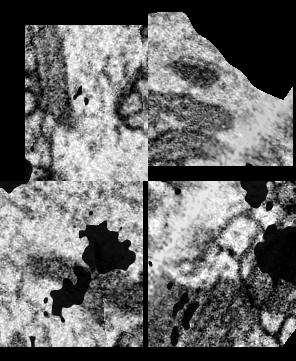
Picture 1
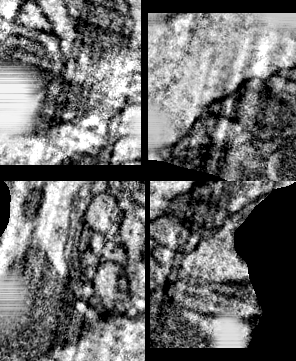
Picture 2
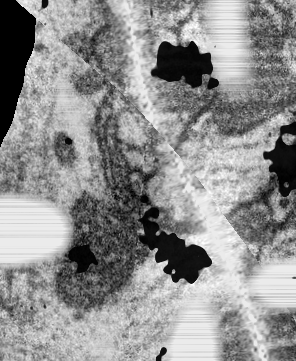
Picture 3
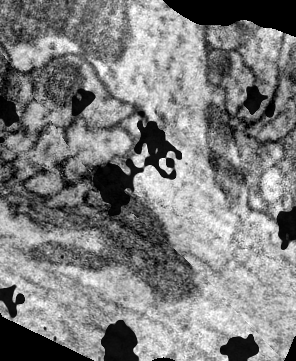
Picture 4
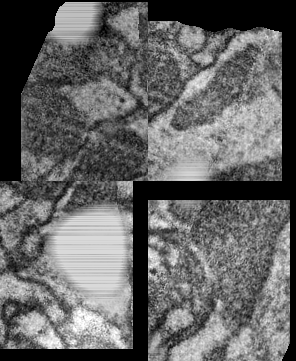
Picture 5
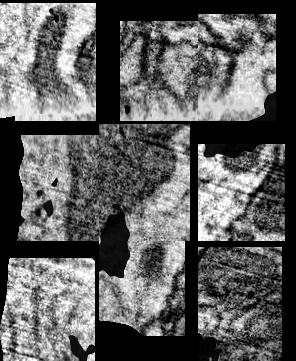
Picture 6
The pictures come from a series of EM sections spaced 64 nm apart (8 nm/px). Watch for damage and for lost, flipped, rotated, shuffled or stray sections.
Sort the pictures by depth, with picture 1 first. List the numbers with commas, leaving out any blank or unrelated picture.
1, 4, 3, 2, 6, 5

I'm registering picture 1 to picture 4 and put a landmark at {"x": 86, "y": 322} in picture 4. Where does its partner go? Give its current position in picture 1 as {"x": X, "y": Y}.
{"x": 191, "y": 47}

